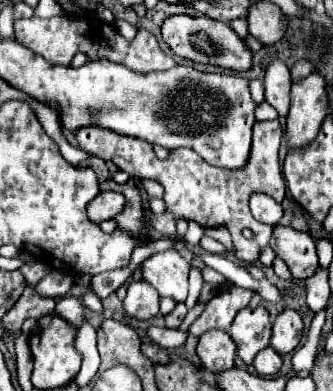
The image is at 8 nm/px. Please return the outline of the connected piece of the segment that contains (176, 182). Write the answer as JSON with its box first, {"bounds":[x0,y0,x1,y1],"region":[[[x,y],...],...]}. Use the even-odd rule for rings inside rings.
{"bounds":[76,120,286,264],"region":[[[280,120],[254,124],[250,158],[248,158],[246,166],[240,170],[210,166],[208,162],[204,162],[204,158],[200,158],[196,152],[188,148],[171,150],[166,160],[160,160],[152,152],[152,144],[140,142],[136,138],[120,136],[120,134],[108,132],[108,130],[96,130],[96,128],[78,130],[76,140],[80,142],[82,150],[116,164],[120,170],[128,172],[130,176],[152,178],[164,186],[166,210],[164,210],[164,214],[153,213],[148,218],[148,224],[156,232],[160,232],[162,238],[174,240],[176,238],[176,222],[186,220],[186,222],[196,222],[202,228],[218,228],[218,226],[228,228],[232,234],[232,240],[234,240],[234,256],[244,264],[258,262],[260,250],[268,246],[270,236],[272,236],[272,226],[264,226],[262,222],[252,220],[252,214],[248,210],[248,194],[264,192],[264,194],[272,194],[272,198],[276,198],[276,200],[284,200],[286,182],[282,178],[280,158],[278,158],[280,140],[282,140]],[[242,228],[250,228],[254,232],[254,240],[246,240],[240,234]]]}

